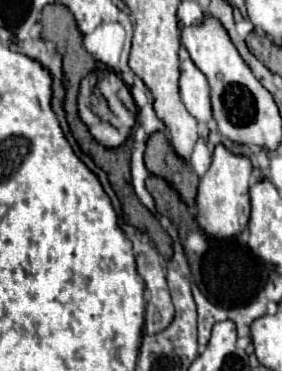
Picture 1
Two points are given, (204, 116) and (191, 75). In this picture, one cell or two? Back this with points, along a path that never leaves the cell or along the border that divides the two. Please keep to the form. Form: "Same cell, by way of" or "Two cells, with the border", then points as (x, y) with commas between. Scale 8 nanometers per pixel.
Same cell, by way of (201, 95)

